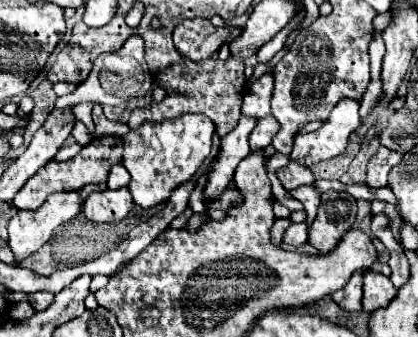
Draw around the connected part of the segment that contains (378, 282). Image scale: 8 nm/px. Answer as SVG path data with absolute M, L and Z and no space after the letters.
M367 271L365 273L365 281L363 281L363 311L373 313L375 309L391 303L391 299L397 295L395 285L391 283L389 277L385 277L383 273L373 273Z

